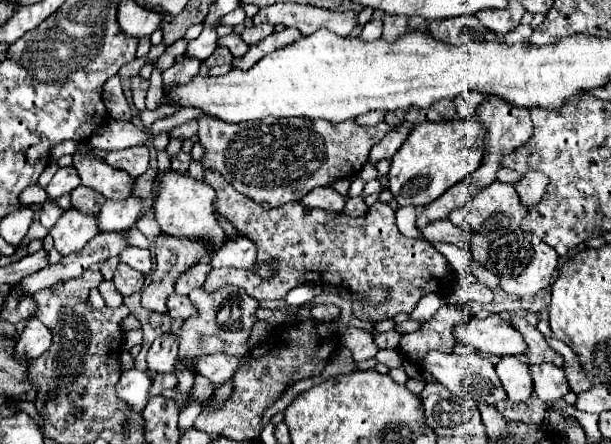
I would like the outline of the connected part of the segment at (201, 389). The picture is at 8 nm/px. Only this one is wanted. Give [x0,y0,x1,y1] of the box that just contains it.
[190,375,212,401]

